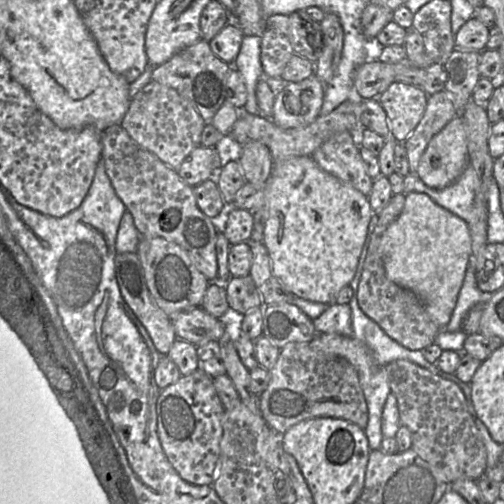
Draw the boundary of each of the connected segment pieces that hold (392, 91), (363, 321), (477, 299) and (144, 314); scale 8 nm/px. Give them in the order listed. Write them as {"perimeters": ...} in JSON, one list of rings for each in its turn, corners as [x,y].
{"perimeters":[[[[394,81],[377,97],[390,125],[390,137],[403,143],[421,120],[428,95],[414,85]]],[[[373,214],[372,217],[370,218],[370,222],[368,225],[368,238],[367,241],[364,245],[364,248],[361,251],[360,257],[359,257],[359,261],[357,264],[357,268],[356,268],[356,272],[355,275],[353,277],[353,279],[351,280],[349,286],[352,289],[352,297],[351,300],[349,302],[350,308],[351,308],[351,317],[352,317],[352,329],[353,329],[353,337],[356,338],[357,340],[361,341],[363,344],[365,344],[369,350],[372,353],[373,359],[376,363],[377,366],[379,367],[384,367],[385,365],[395,361],[395,360],[408,360],[411,361],[425,369],[427,369],[428,371],[430,371],[432,374],[437,375],[441,378],[444,378],[446,380],[450,380],[452,382],[455,382],[455,384],[457,383],[458,385],[460,385],[463,389],[464,392],[464,396],[465,399],[467,401],[467,406],[472,406],[473,402],[471,399],[471,388],[470,388],[470,383],[464,383],[462,382],[455,374],[448,374],[446,372],[443,372],[442,370],[440,370],[435,364],[428,362],[425,357],[422,354],[422,351],[420,350],[409,350],[407,348],[405,348],[404,346],[400,345],[399,343],[397,343],[396,341],[394,341],[392,338],[390,338],[381,328],[380,326],[374,322],[372,319],[370,319],[359,307],[358,305],[358,301],[357,301],[357,290],[358,290],[358,284],[361,278],[361,274],[362,274],[362,270],[363,270],[363,266],[364,266],[364,261],[367,255],[367,250],[368,250],[368,246],[370,244],[370,240],[372,237],[372,233],[376,227],[376,224],[378,222],[379,219],[379,215],[378,214]]],[[[470,254],[466,274],[458,299],[447,326],[442,329],[449,332],[462,331],[462,326],[468,312],[477,303],[487,303],[493,293],[482,292],[476,280],[476,259]]],[[[137,252],[117,253],[114,262],[116,280],[124,301],[147,330],[157,351],[161,355],[167,356],[171,345],[177,339],[177,335],[170,317],[156,304],[147,287]]]]}

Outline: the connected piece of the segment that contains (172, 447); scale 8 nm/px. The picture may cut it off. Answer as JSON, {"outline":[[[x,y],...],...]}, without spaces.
{"outline":[[[200,370],[181,375],[177,382],[160,391],[156,412],[159,441],[179,476],[193,485],[212,485],[218,469],[225,412],[213,378]]]}

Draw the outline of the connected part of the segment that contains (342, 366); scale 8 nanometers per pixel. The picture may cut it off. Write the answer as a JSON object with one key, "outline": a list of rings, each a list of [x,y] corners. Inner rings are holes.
{"outline":[[[291,342],[280,349],[269,374],[268,386],[259,395],[259,407],[266,423],[277,433],[284,434],[301,421],[321,417],[343,419],[366,428],[368,408],[358,371],[346,359],[313,349],[309,342]]]}

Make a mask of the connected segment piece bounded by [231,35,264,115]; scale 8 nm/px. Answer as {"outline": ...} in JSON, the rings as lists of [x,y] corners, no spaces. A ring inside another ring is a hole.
{"outline":[[[244,35],[240,50],[231,66],[241,75],[247,90],[247,100],[243,106],[249,114],[259,115],[256,100],[256,86],[260,78],[264,77],[260,61],[261,37]]]}

